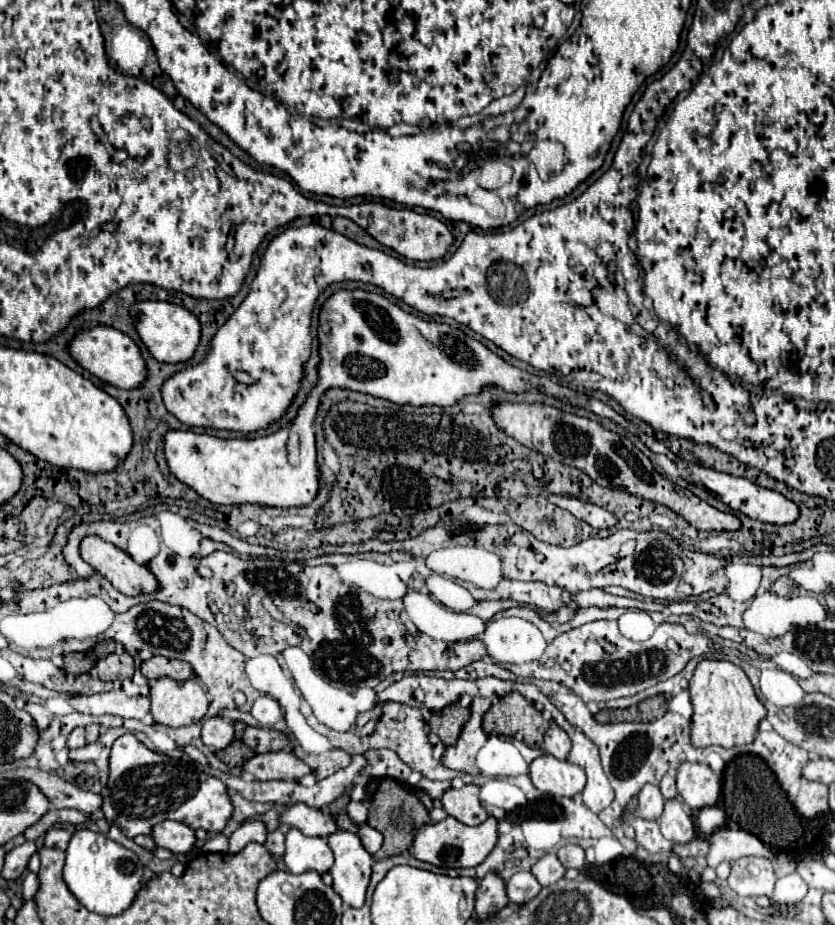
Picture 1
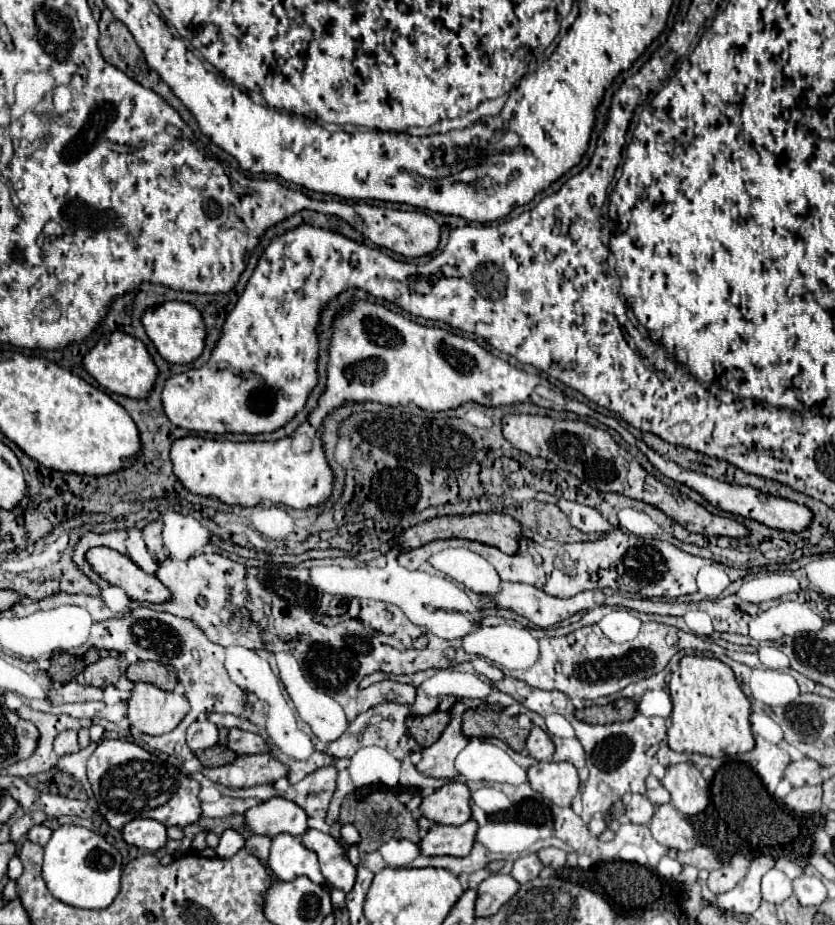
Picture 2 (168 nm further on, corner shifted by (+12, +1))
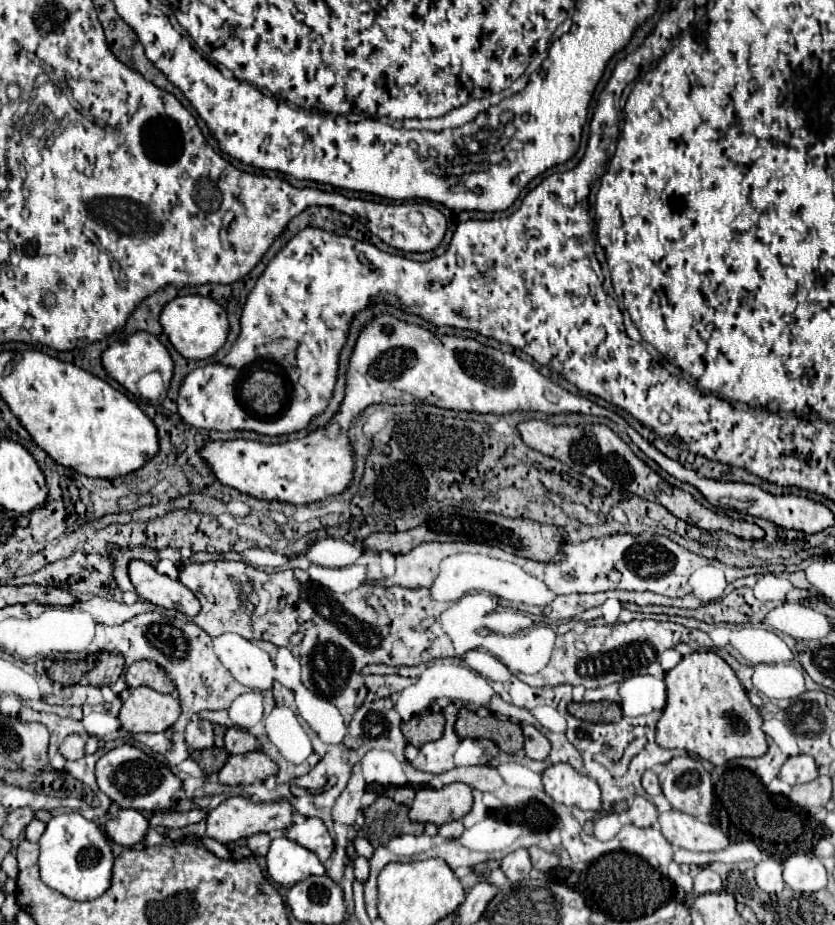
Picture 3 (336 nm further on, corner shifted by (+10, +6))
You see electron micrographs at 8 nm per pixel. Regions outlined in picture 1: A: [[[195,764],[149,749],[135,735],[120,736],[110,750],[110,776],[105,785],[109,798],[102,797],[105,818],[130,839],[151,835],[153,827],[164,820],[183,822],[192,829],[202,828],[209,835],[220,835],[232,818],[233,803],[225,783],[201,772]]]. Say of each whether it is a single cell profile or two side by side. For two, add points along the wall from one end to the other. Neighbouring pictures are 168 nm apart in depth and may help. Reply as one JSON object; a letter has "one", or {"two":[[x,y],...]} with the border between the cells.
{"A":"one"}

